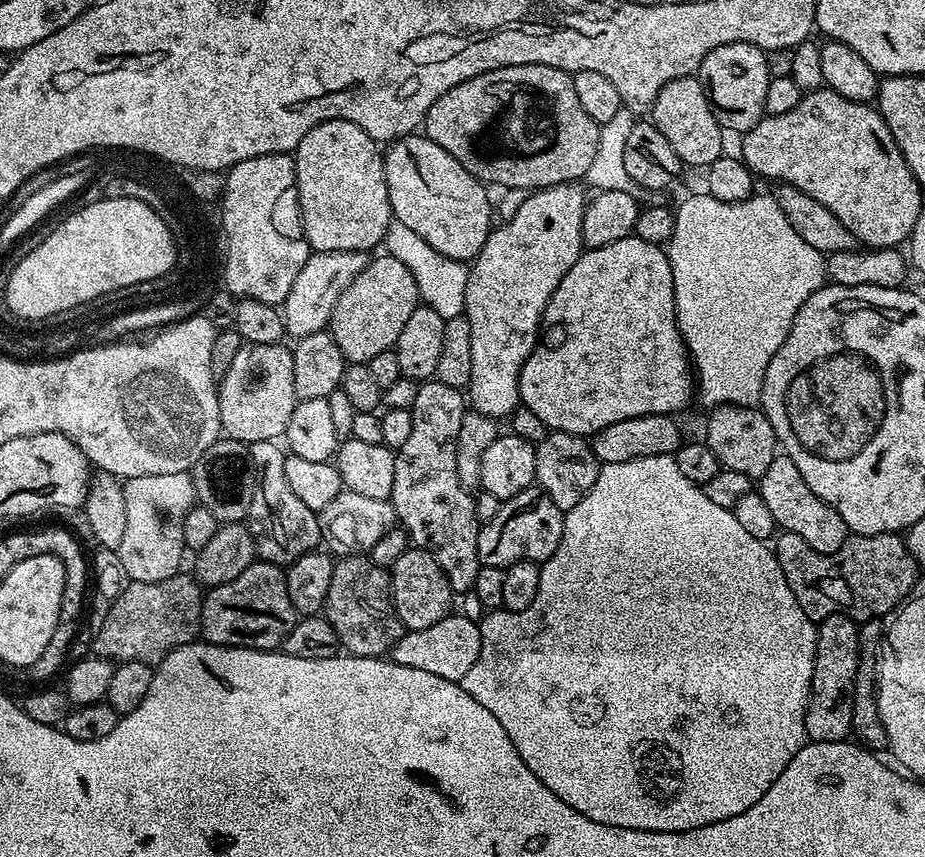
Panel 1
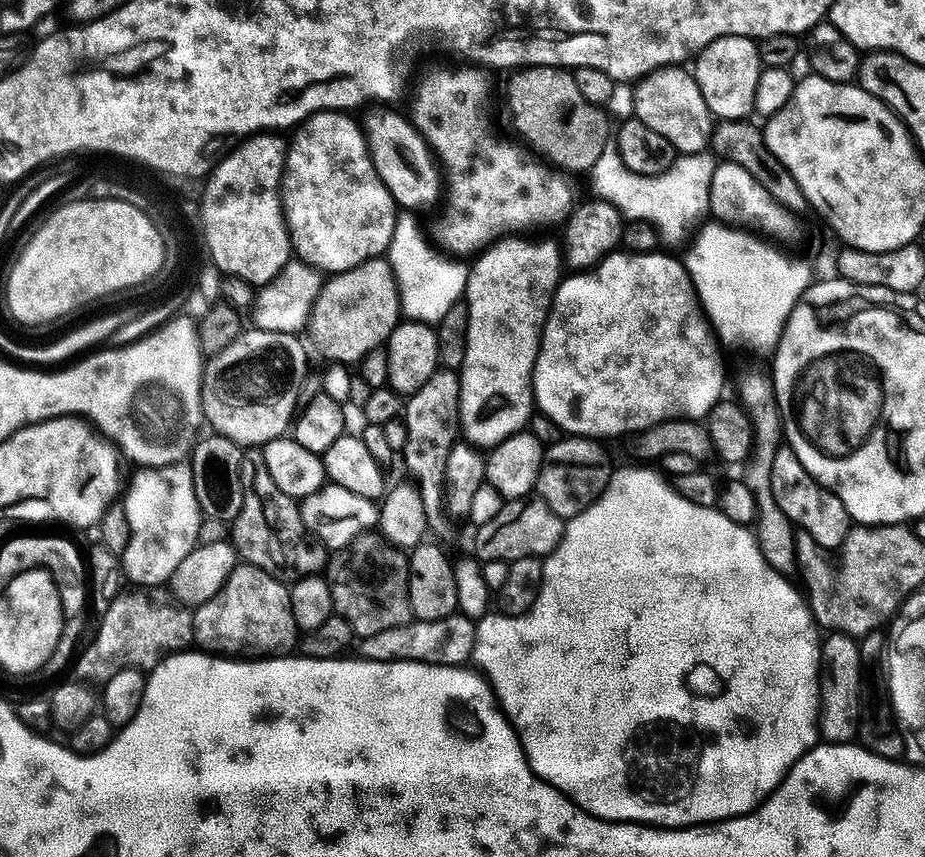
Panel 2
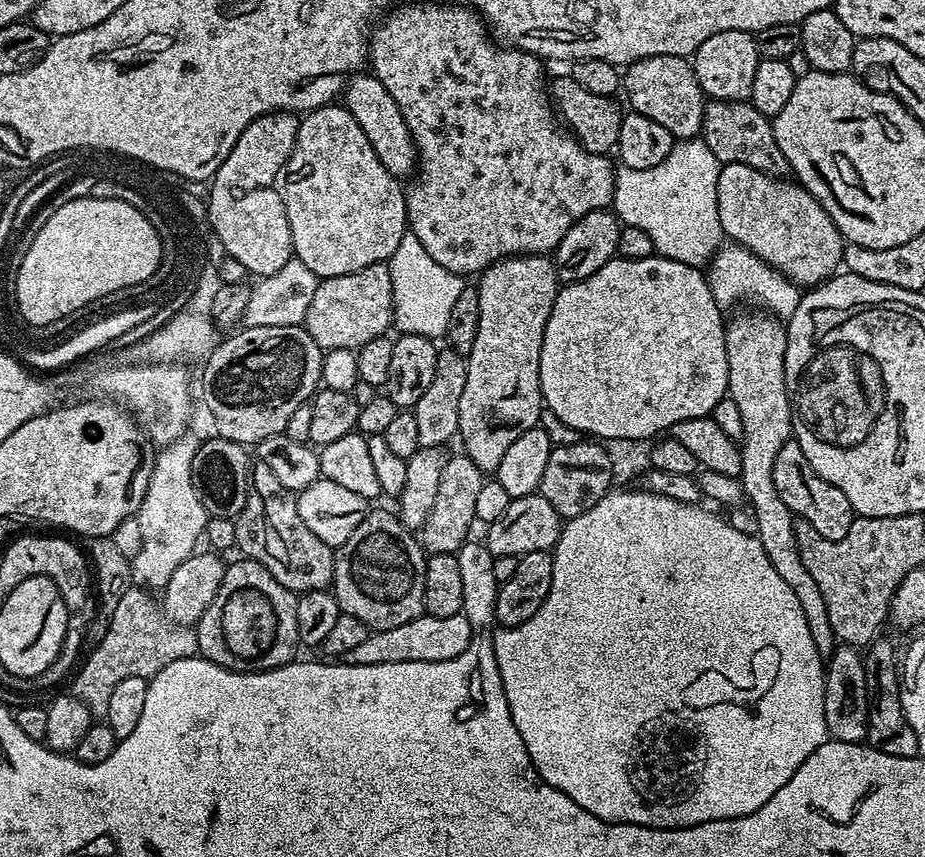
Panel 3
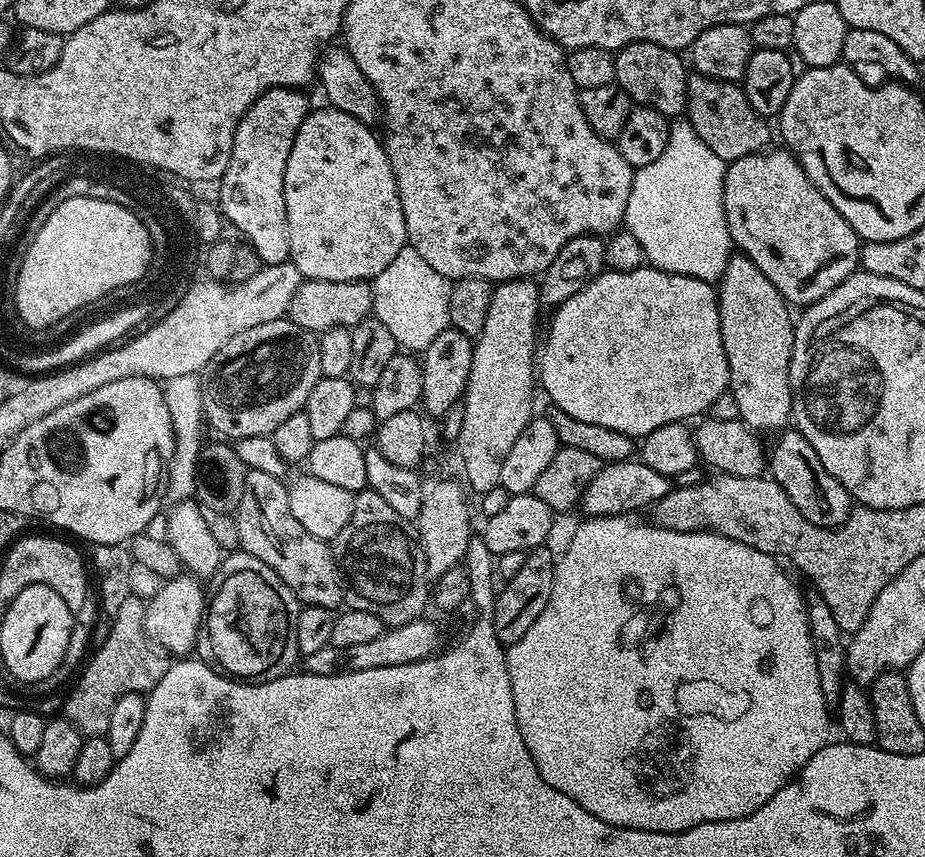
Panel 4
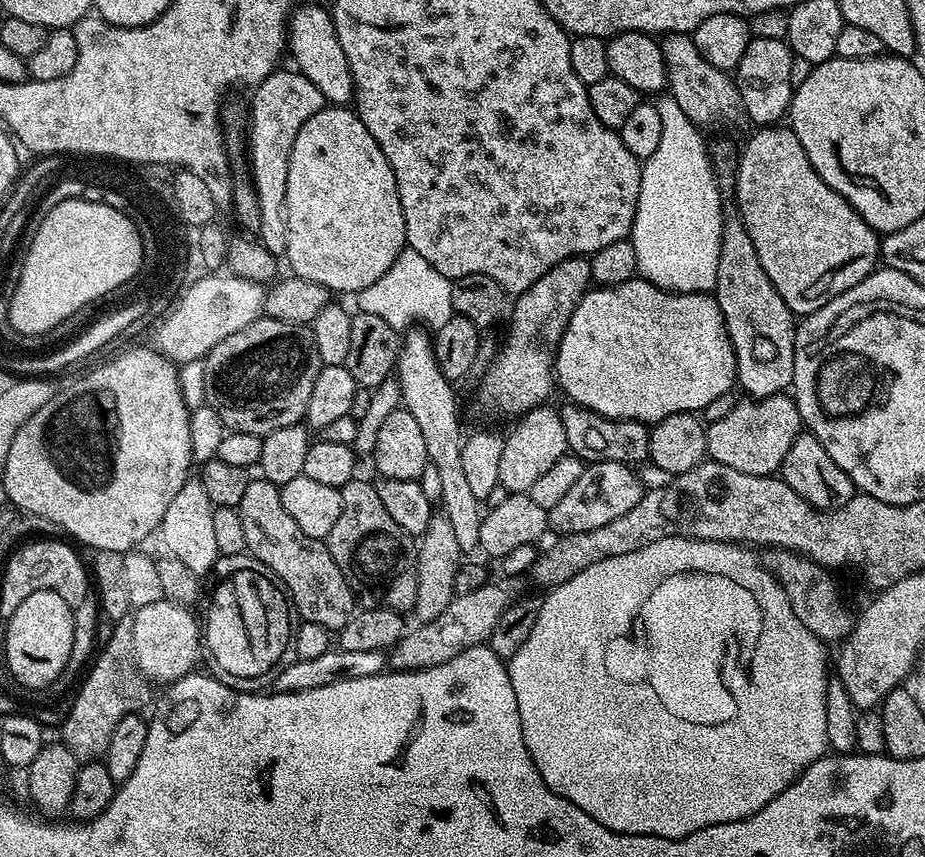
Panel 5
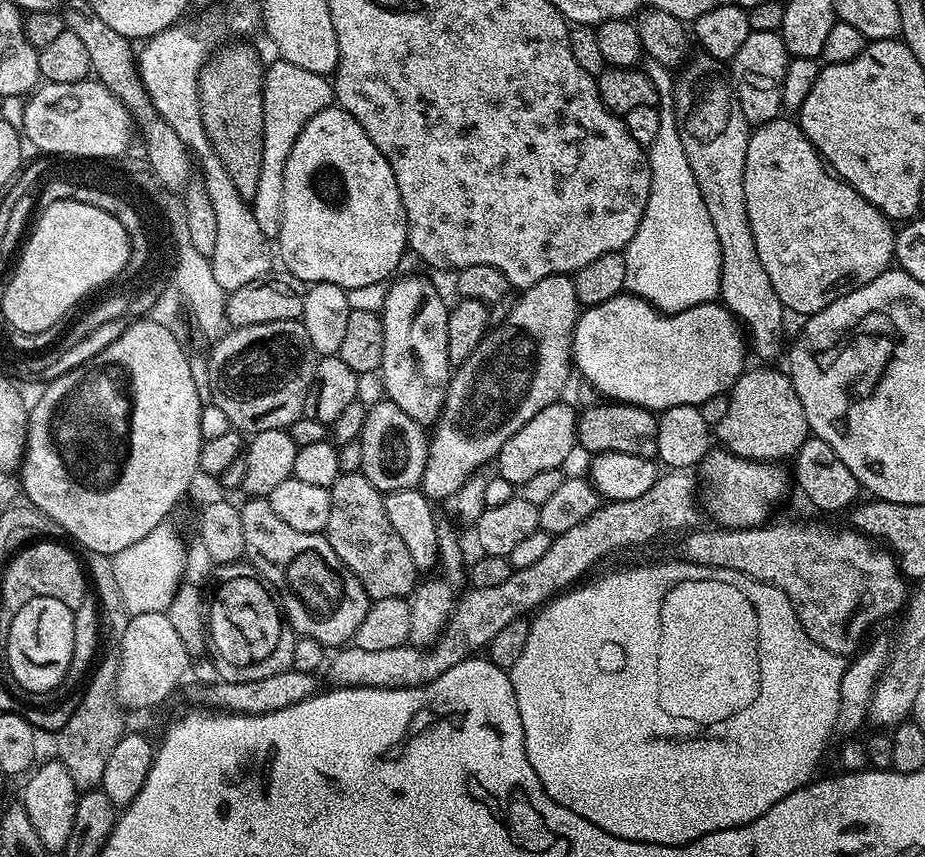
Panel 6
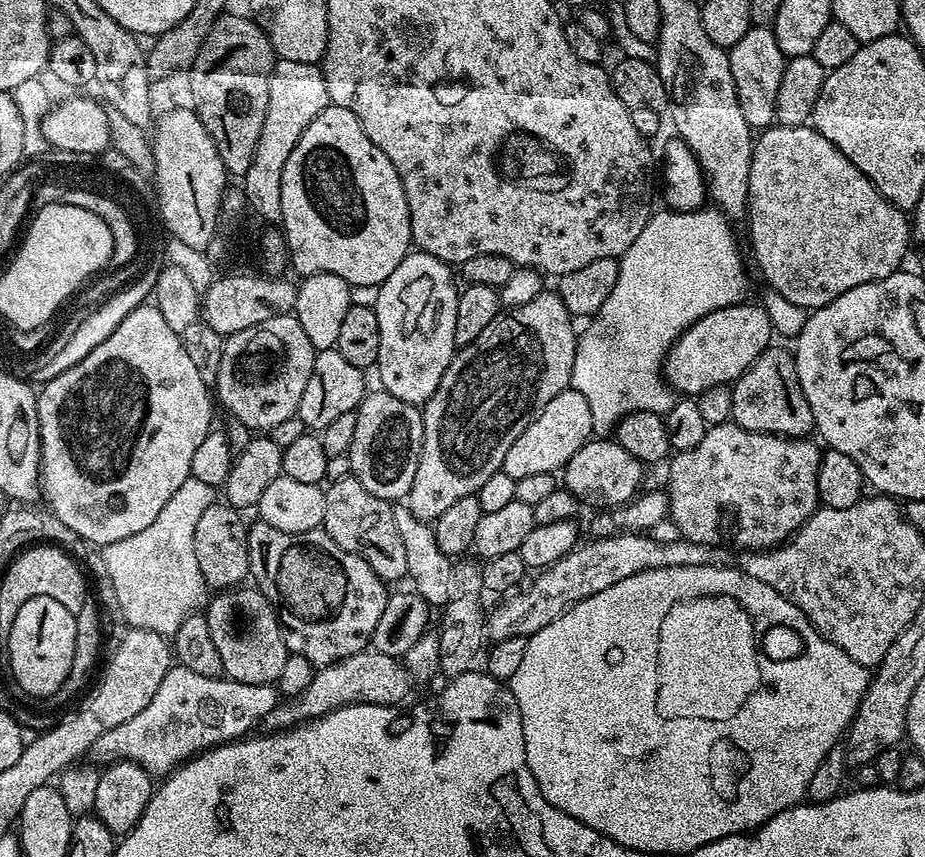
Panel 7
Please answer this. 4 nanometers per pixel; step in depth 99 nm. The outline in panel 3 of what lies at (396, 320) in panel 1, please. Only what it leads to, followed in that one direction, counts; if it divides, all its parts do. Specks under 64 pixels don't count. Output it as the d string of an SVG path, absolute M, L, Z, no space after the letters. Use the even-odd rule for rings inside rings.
M383 263L366 266L354 274L323 277L314 290L302 327L308 331L310 338L314 338L314 342L318 342L321 350L355 350L370 342L370 338L385 335L393 324L390 270L387 263Z

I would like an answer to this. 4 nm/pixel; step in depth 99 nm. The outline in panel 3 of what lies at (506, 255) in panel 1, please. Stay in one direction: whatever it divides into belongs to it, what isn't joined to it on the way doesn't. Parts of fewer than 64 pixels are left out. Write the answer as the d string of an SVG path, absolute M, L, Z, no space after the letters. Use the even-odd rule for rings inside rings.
M547 255L506 256L497 264L484 269L479 280L478 334L474 334L474 346L466 353L468 373L466 387L462 390L462 402L458 402L458 440L464 443L463 455L468 456L480 472L495 474L498 462L502 462L508 447L521 434L526 434L526 430L537 427L540 422L542 338L550 310L556 301L558 281L556 265Z

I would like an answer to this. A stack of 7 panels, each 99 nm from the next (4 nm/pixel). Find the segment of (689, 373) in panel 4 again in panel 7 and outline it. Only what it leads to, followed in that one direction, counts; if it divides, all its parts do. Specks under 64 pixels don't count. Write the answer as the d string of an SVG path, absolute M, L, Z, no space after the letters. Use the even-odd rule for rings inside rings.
M748 303L731 304L706 314L672 345L666 357L666 379L677 393L695 398L710 386L731 385L770 347L772 320L767 310Z

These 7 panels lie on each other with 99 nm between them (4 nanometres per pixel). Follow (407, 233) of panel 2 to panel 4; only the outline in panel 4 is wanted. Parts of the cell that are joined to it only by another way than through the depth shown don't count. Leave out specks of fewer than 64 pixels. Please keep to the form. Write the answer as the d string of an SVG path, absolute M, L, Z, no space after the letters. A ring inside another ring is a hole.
M407 246L398 250L398 258L394 258L394 262L390 262L390 266L386 266L386 270L382 270L382 274L378 274L376 279L371 281L371 285L372 312L375 319L380 320L382 326L390 330L390 334L394 334L396 343L401 349L412 354L423 353L424 348L430 346L430 342L434 342L434 338L438 338L438 334L442 334L444 328L449 327L448 289L450 281L442 274L438 274L438 270L434 270L434 266L430 266L422 258L422 254L418 254L418 250Z

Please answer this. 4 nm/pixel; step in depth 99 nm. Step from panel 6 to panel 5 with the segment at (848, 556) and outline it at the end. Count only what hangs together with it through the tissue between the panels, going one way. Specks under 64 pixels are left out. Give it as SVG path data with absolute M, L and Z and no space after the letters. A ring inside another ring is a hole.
M764 548L758 559L764 569L780 583L782 590L786 590L786 598L790 598L790 606L798 622L802 622L810 634L817 636L821 642L840 642L852 631L853 617L848 617L847 610L840 605L840 592L832 577L835 575L829 569L785 548Z

